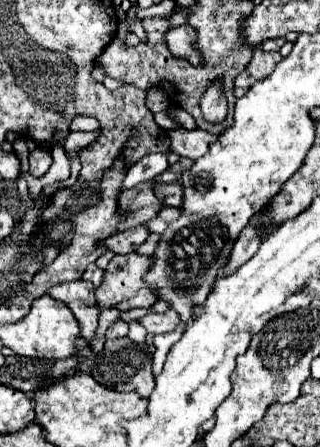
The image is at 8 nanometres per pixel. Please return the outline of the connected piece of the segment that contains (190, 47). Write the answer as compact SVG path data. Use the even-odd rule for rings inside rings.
M182 25L182 27L174 27L170 29L166 35L166 43L168 49L174 57L184 57L188 59L192 65L202 65L202 53L196 47L196 29L190 25Z

